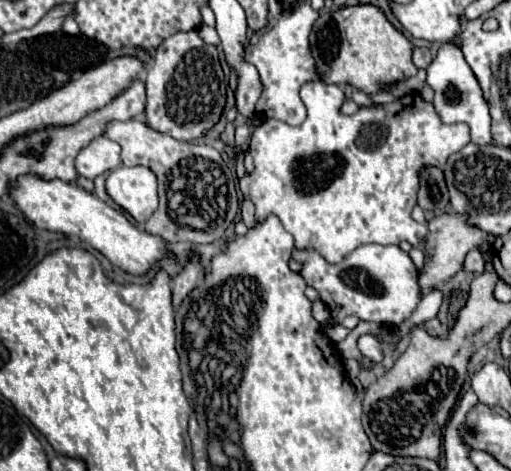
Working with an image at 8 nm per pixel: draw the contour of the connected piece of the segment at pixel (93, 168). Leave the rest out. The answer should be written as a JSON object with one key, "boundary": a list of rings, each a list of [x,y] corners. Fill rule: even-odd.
{"boundary":[[[99,136],[99,140],[93,140],[83,152],[79,152],[75,164],[77,172],[85,178],[95,180],[103,172],[111,172],[121,164],[121,146],[107,136]]]}

